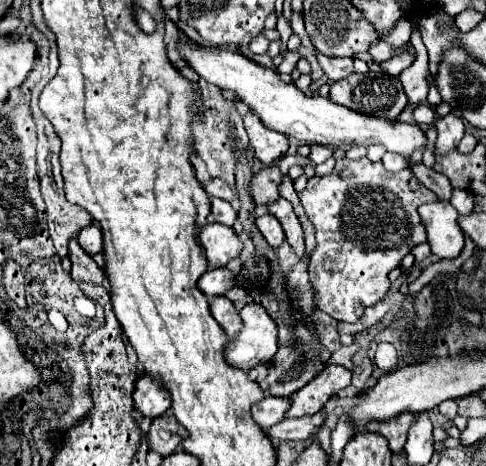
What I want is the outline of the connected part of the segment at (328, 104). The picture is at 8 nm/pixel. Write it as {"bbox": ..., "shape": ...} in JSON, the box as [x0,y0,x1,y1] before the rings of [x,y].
{"bbox":[179,40,427,158],"shape":[[[179,40],[179,46],[183,48],[187,62],[201,78],[223,90],[235,92],[243,102],[251,106],[251,110],[261,118],[261,122],[275,132],[293,136],[305,144],[325,144],[333,148],[349,144],[381,144],[389,152],[397,152],[403,158],[409,158],[419,148],[427,150],[427,136],[417,124],[403,124],[393,120],[379,120],[375,116],[363,116],[347,106],[331,102],[329,98],[307,96],[295,84],[285,84],[275,70],[263,68],[253,60],[229,50],[215,50],[213,46],[203,42],[201,46],[189,46],[183,40]]]}

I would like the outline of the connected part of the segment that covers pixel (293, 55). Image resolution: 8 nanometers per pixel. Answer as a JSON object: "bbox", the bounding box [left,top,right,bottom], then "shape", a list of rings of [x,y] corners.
{"bbox":[276,51,300,74],"shape":[[[288,51],[283,62],[276,68],[276,71],[280,74],[287,73],[291,74],[300,59],[300,54],[298,52]]]}

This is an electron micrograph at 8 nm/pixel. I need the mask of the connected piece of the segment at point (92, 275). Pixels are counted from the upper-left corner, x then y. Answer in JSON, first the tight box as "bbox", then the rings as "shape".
{"bbox":[69,240,105,286],"shape":[[[69,240],[69,256],[73,262],[71,276],[75,282],[89,282],[95,286],[103,286],[105,270],[95,264],[95,260],[77,244],[77,240]]]}

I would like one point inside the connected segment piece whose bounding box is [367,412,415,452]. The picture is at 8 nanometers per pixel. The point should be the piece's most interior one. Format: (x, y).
(395, 431)

